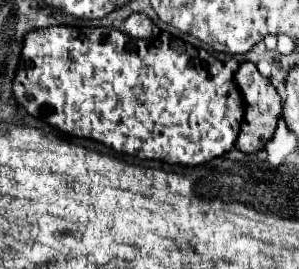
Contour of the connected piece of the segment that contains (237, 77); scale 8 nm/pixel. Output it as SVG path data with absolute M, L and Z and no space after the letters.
M250 61L240 63L238 71L234 73L234 83L236 83L238 91L242 93L244 111L246 111L244 119L240 123L240 133L238 133L238 139L236 139L236 149L240 149L244 153L258 153L274 135L278 117L280 117L280 111L282 111L282 99L276 93L274 85L264 75L260 75L256 65L250 63Z

